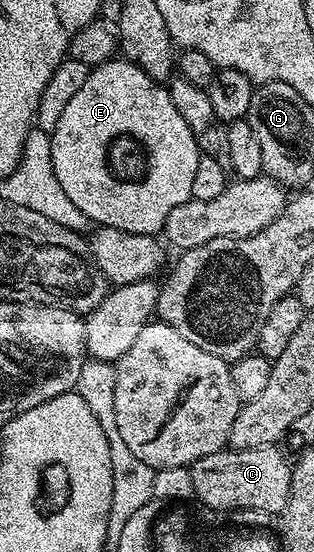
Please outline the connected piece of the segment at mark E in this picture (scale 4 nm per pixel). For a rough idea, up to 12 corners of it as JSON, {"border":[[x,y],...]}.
{"border":[[135,63],[90,68],[51,135],[94,226],[157,235],[201,148]]}

